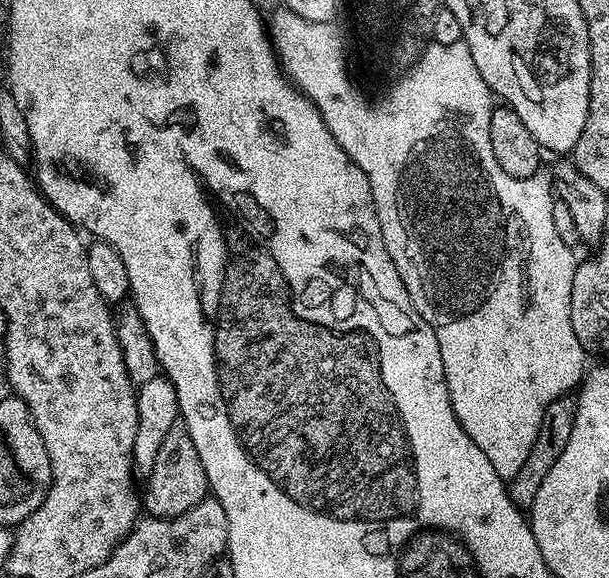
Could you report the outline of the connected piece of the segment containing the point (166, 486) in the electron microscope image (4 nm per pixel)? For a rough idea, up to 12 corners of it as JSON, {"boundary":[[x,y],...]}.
{"boundary":[[186,426],[169,428],[141,506],[176,518],[208,497]]}

